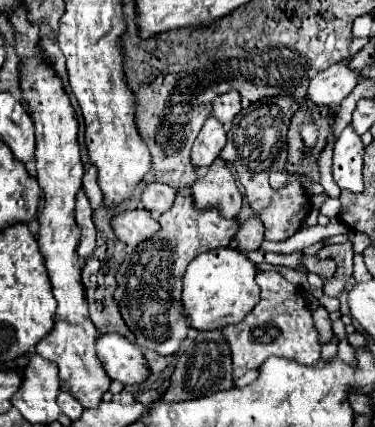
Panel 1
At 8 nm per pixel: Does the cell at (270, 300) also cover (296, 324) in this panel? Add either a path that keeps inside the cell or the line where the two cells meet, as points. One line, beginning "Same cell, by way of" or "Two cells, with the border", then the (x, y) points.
Same cell, by way of (280, 319)

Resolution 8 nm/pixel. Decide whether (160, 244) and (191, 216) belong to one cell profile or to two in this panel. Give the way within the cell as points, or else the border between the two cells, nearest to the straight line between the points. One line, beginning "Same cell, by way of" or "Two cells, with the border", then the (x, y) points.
Same cell, by way of (183, 229)

